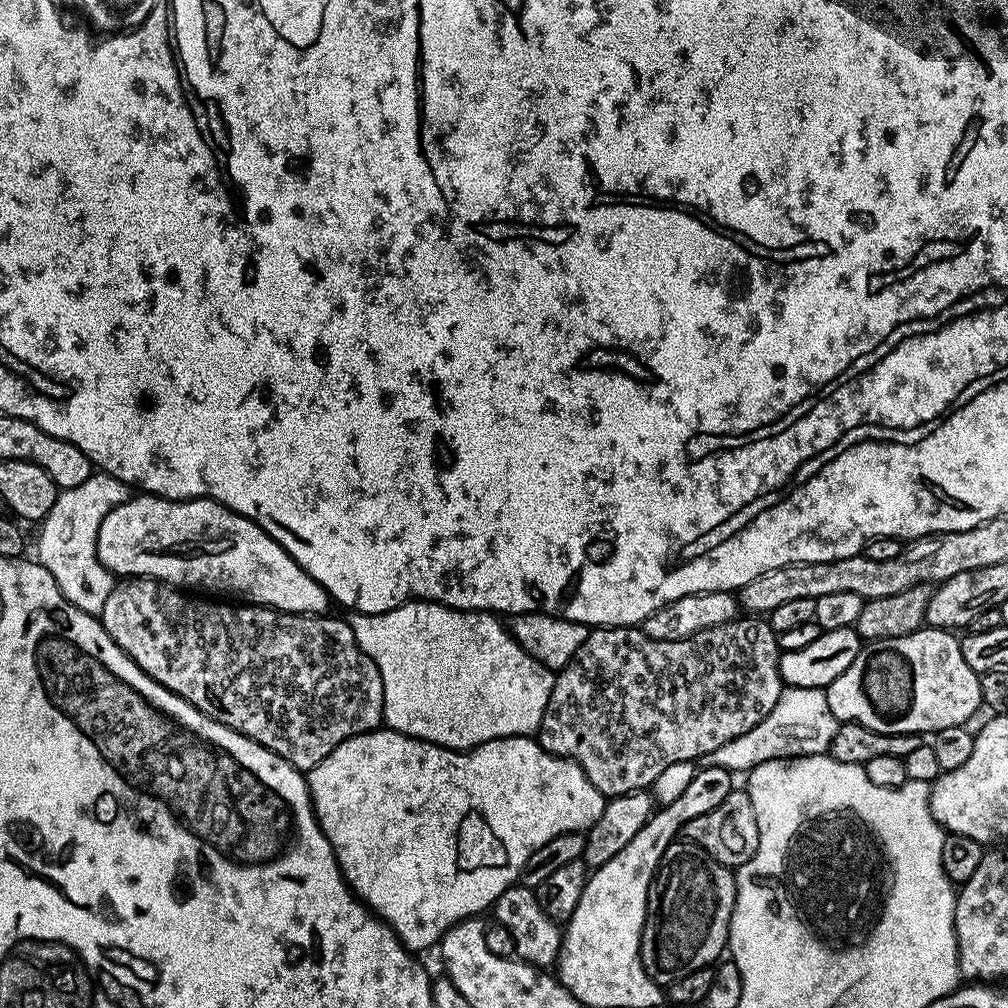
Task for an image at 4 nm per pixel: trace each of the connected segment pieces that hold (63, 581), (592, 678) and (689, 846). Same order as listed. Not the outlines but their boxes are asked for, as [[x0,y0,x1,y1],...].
[[35,470,129,613],[538,618,786,798],[640,838,736,986]]

